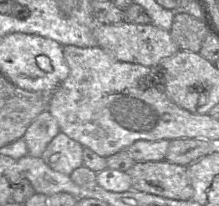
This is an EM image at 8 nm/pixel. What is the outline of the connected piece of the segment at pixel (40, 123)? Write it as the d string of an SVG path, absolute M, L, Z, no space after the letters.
M48 110L43 111L32 121L23 136L28 155L41 157L47 145L59 132L61 131L56 119Z

